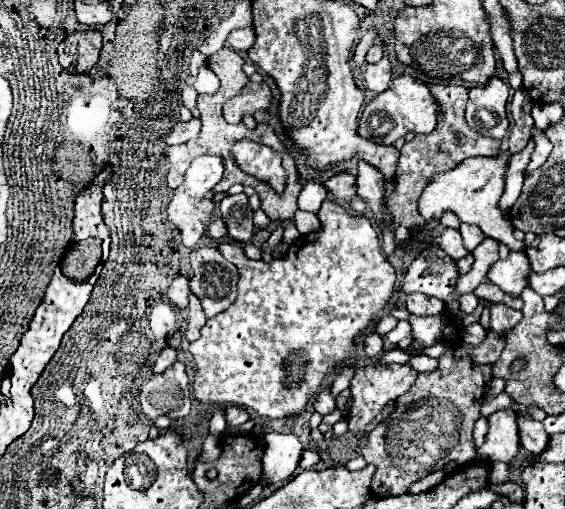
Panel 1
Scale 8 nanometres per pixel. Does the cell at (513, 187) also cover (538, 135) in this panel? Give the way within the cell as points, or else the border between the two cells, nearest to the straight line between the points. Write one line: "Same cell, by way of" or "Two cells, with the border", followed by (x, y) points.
Two cells, with the border (526, 178), (526, 168), (528, 167), (532, 154), (536, 149), (536, 141), (534, 140), (534, 138), (531, 137)

